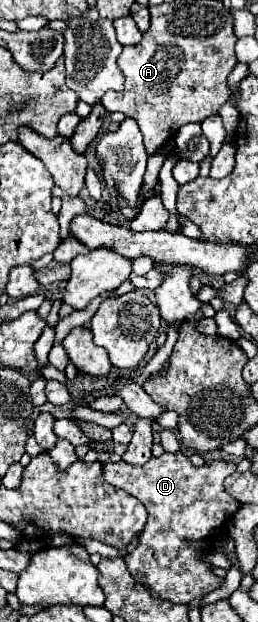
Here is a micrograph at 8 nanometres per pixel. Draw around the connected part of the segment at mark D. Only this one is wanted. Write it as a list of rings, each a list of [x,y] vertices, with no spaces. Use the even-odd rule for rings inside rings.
[[[163,453],[141,467],[119,463],[103,465],[103,477],[113,487],[133,495],[147,509],[147,523],[139,533],[139,545],[127,553],[125,563],[135,579],[145,583],[153,595],[171,603],[189,605],[217,587],[223,579],[213,573],[213,565],[203,561],[201,541],[213,541],[241,507],[225,491],[223,481],[235,471],[231,461],[213,461],[195,467],[185,453]]]

